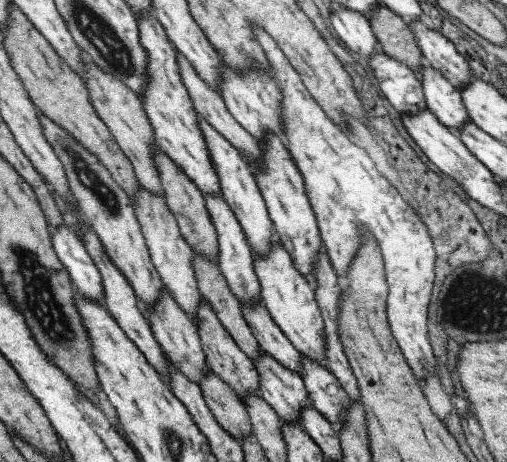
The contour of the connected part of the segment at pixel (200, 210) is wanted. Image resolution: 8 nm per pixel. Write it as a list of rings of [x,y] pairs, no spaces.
[[[160,147],[153,150],[153,157],[156,169],[160,173],[160,181],[162,181],[162,189],[164,189],[164,197],[166,197],[165,204],[175,216],[182,238],[186,240],[186,244],[194,253],[202,253],[207,259],[218,265],[218,234],[216,234],[210,213],[206,209],[206,200],[202,196],[202,192],[194,186],[194,182],[182,172],[182,169],[165,152],[161,151]]]

